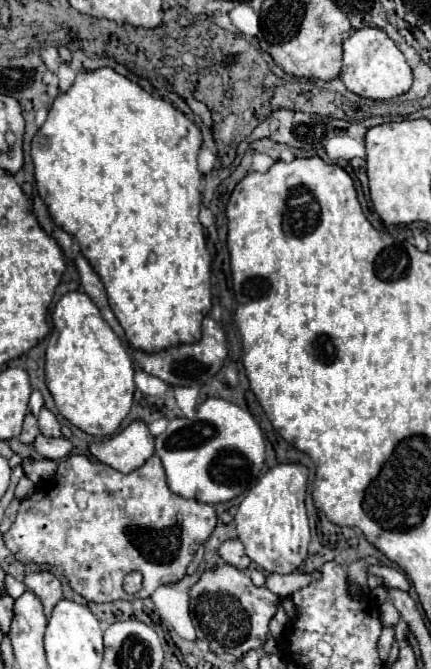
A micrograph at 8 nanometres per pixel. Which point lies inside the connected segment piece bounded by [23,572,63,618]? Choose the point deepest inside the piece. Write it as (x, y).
(44, 585)

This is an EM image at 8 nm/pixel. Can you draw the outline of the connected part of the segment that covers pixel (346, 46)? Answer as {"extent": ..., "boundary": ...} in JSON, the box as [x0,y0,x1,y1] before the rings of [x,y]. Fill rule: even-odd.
{"extent":[339,26,413,100],"boundary":[[[371,26],[353,30],[351,36],[343,42],[343,68],[339,76],[351,92],[371,100],[389,100],[399,94],[405,94],[413,82],[411,68],[405,62],[401,50],[381,28]]]}

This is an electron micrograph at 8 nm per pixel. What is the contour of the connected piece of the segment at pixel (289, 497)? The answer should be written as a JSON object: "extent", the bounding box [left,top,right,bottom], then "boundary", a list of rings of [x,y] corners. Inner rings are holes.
{"extent":[235,464,311,574],"boundary":[[[277,464],[257,480],[237,508],[235,524],[245,554],[269,574],[291,574],[307,558],[307,546],[311,540],[305,512],[307,476],[309,470],[303,464]]]}

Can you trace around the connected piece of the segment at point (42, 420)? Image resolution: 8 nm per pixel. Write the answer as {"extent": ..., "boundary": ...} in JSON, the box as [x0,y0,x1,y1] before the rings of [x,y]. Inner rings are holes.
{"extent":[37,408,61,438],"boundary":[[[43,408],[39,412],[37,420],[39,420],[39,430],[41,430],[43,436],[53,436],[53,438],[61,436],[61,426],[59,426],[59,422],[57,422],[57,418],[55,418],[53,412],[49,412],[47,408]]]}

